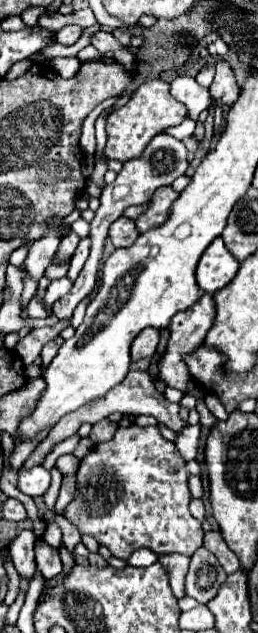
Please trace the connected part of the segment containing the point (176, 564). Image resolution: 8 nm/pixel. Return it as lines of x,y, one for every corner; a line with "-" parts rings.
168,553
168,555
160,555
158,561
162,563
162,567
166,569
166,573
170,577
170,587
172,587
174,595
178,599
184,597
184,577
188,573
190,557
188,555
180,555
180,553

